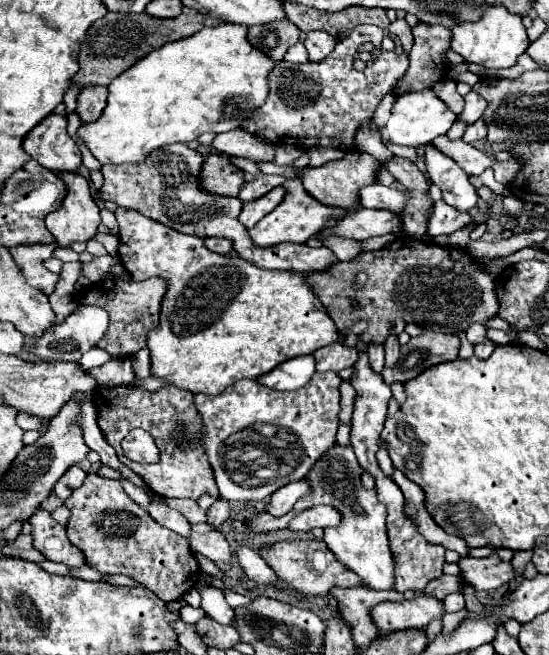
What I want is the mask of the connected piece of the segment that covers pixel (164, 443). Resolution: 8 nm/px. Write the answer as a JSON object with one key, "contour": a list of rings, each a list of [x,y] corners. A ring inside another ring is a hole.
{"contour":[[[135,385],[113,387],[113,389],[97,387],[95,407],[99,411],[97,423],[107,443],[117,451],[119,459],[127,467],[131,467],[135,473],[139,473],[145,479],[147,487],[155,495],[179,497],[179,499],[199,499],[203,493],[209,493],[211,497],[219,497],[219,491],[215,485],[215,473],[207,459],[205,447],[199,441],[203,437],[203,419],[199,411],[195,409],[195,401],[189,391],[183,391],[171,385],[165,385],[155,393],[149,393]],[[135,427],[141,427],[153,435],[161,451],[161,459],[157,463],[145,465],[145,463],[137,463],[125,457],[121,449],[121,441]]]}

